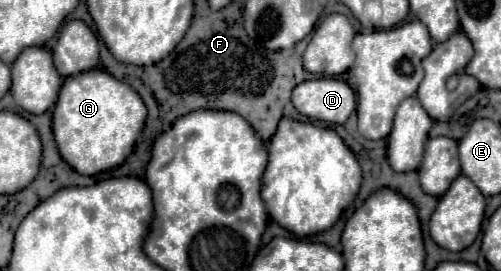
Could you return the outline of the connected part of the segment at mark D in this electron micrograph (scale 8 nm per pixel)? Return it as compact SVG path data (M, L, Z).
M316 78L294 88L292 104L306 118L344 124L356 108L356 94L344 80Z

